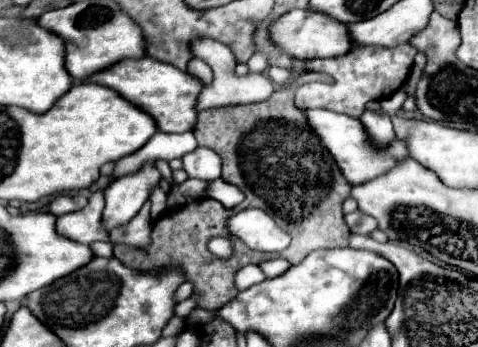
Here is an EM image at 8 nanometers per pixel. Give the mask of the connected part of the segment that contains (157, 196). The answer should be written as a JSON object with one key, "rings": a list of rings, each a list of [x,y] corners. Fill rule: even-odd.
{"rings":[[[156,186],[149,198],[151,202],[151,217],[154,220],[159,219],[167,209],[167,194]]]}

